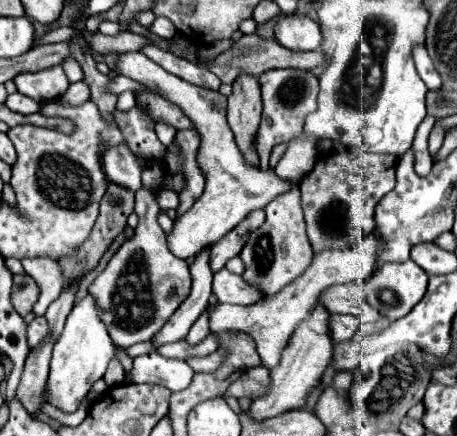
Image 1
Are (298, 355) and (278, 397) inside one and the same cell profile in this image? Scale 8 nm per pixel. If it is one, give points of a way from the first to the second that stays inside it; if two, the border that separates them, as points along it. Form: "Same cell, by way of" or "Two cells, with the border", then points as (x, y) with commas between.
Same cell, by way of (282, 388)

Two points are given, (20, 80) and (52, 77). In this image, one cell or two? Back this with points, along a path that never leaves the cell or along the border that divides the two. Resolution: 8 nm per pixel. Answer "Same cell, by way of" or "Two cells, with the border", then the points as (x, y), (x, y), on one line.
Same cell, by way of (36, 78)

